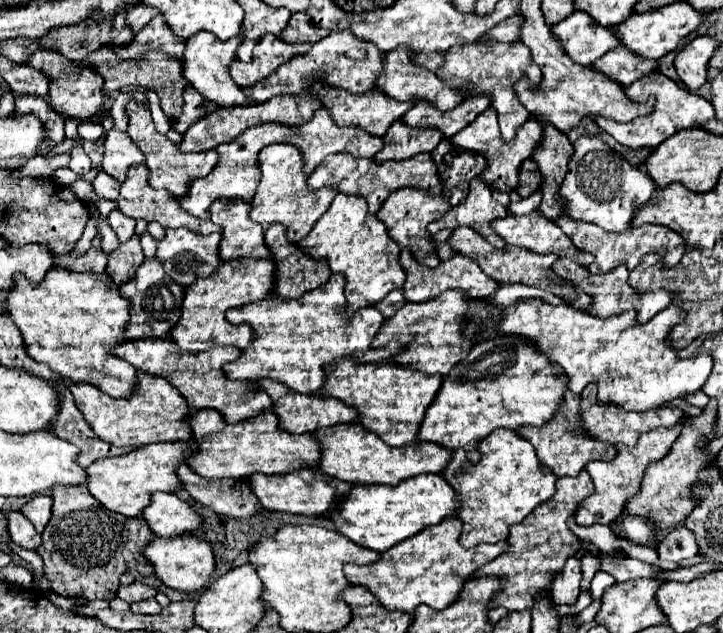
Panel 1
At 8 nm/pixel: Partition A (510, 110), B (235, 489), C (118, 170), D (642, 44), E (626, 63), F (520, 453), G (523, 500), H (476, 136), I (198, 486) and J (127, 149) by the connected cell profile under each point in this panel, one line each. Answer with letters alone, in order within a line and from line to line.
A
B I
C J
D
E
F G
H

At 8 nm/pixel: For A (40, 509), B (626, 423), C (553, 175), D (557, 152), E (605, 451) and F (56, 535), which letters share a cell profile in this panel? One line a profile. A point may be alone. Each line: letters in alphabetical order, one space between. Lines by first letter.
A
B
C D
E
F

